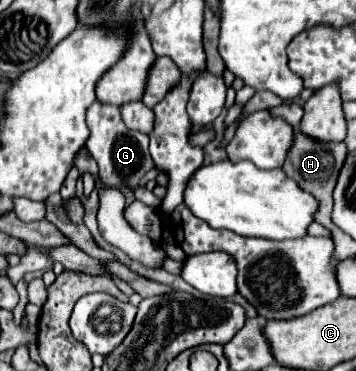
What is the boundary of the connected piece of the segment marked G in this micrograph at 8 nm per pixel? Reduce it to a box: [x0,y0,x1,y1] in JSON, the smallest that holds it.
[86,102,154,186]

